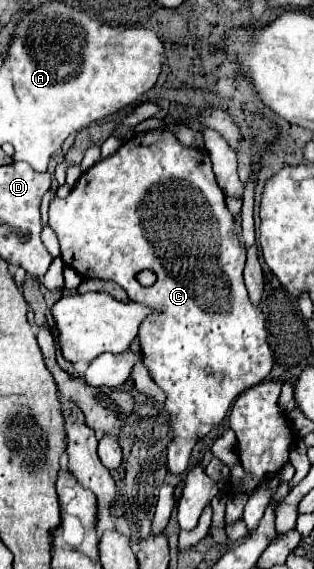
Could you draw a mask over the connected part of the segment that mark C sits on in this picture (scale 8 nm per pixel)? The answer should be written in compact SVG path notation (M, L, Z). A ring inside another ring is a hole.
M151 130L151 132L141 132L135 134L133 138L129 138L113 156L99 160L95 166L91 166L87 172L81 174L81 178L77 180L75 188L71 190L71 194L67 198L55 198L51 200L49 206L49 226L55 230L59 242L61 242L61 258L67 266L71 266L75 272L79 272L81 276L87 278L101 278L101 280L113 280L117 282L131 300L139 302L139 304L147 304L149 308L157 310L153 316L149 316L139 330L139 346L141 346L141 354L143 354L143 364L149 370L151 378L155 380L155 384L165 390L167 394L167 402L165 402L165 412L169 414L169 426L171 426L171 444L167 446L167 454L169 454L169 470L171 474L181 474L187 470L189 466L189 456L191 450L195 446L195 442L199 442L201 438L205 438L215 426L221 424L221 420L225 418L225 414L229 412L229 406L233 404L233 400L243 394L243 390L253 388L255 384L261 384L265 380L265 376L271 372L273 366L273 354L269 350L267 344L267 330L265 330L265 318L261 314L259 308L255 308L249 302L247 296L247 288L243 284L243 266L245 266L245 248L239 242L237 236L237 222L235 216L227 210L225 204L225 194L219 188L215 174L211 170L211 160L209 154L203 148L193 148L193 146L185 146L177 140L177 136L169 130ZM141 270L153 270L157 274L157 282L151 288L143 288L137 282L137 272Z

